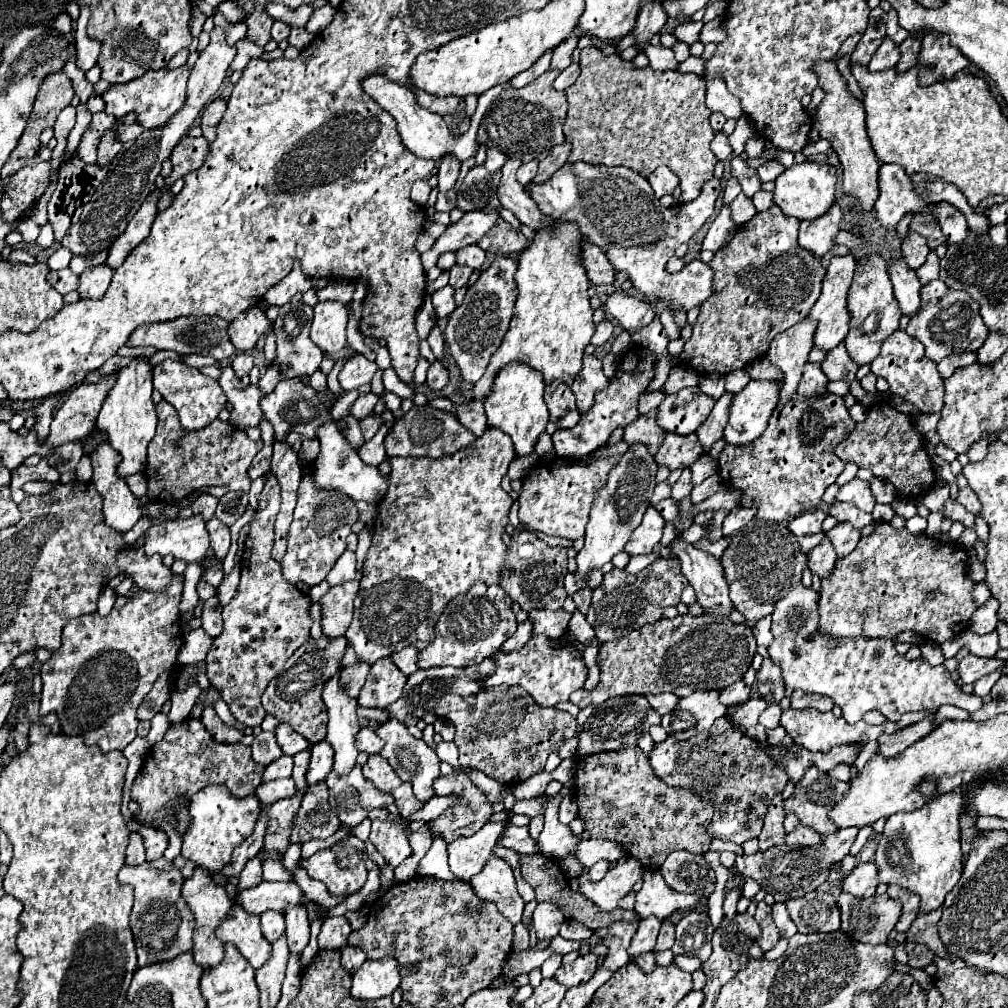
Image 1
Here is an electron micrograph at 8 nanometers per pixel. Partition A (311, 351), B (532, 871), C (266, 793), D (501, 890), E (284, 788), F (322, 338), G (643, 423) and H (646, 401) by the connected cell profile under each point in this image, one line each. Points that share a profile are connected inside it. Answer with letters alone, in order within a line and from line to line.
A
B
C E
D
F
G
H

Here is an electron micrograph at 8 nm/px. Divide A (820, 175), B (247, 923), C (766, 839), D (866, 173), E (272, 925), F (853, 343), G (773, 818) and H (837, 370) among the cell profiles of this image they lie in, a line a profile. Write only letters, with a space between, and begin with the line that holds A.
A
B
C G
D
E
F
H

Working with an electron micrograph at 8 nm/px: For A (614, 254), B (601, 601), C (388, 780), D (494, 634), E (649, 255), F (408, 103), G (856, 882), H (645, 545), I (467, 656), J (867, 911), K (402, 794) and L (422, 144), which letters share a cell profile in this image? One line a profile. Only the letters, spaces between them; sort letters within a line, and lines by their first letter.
A E
B
C
D I
F L
G
H
J
K

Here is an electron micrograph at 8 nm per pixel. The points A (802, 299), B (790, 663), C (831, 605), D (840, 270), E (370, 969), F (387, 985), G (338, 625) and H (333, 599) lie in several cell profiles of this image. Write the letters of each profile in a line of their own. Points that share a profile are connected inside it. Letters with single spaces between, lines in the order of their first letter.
A
B
C
D
E F
G H

